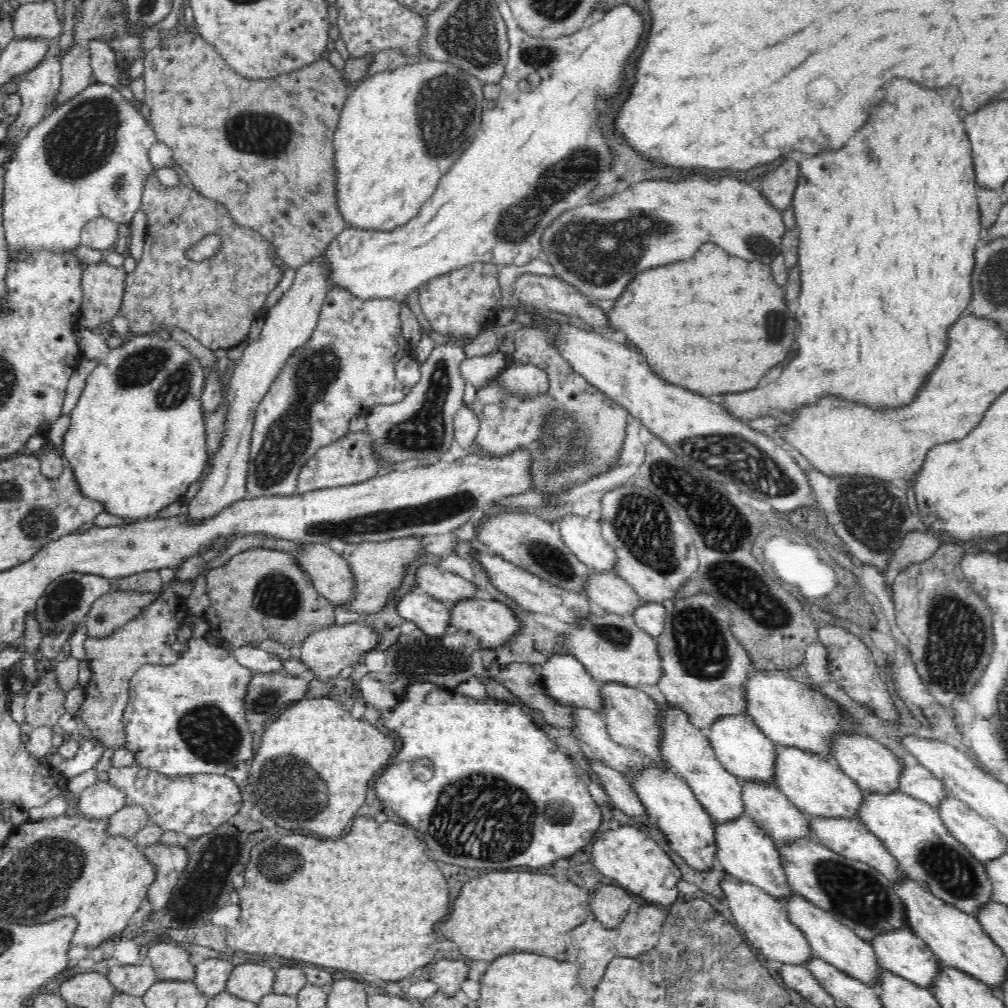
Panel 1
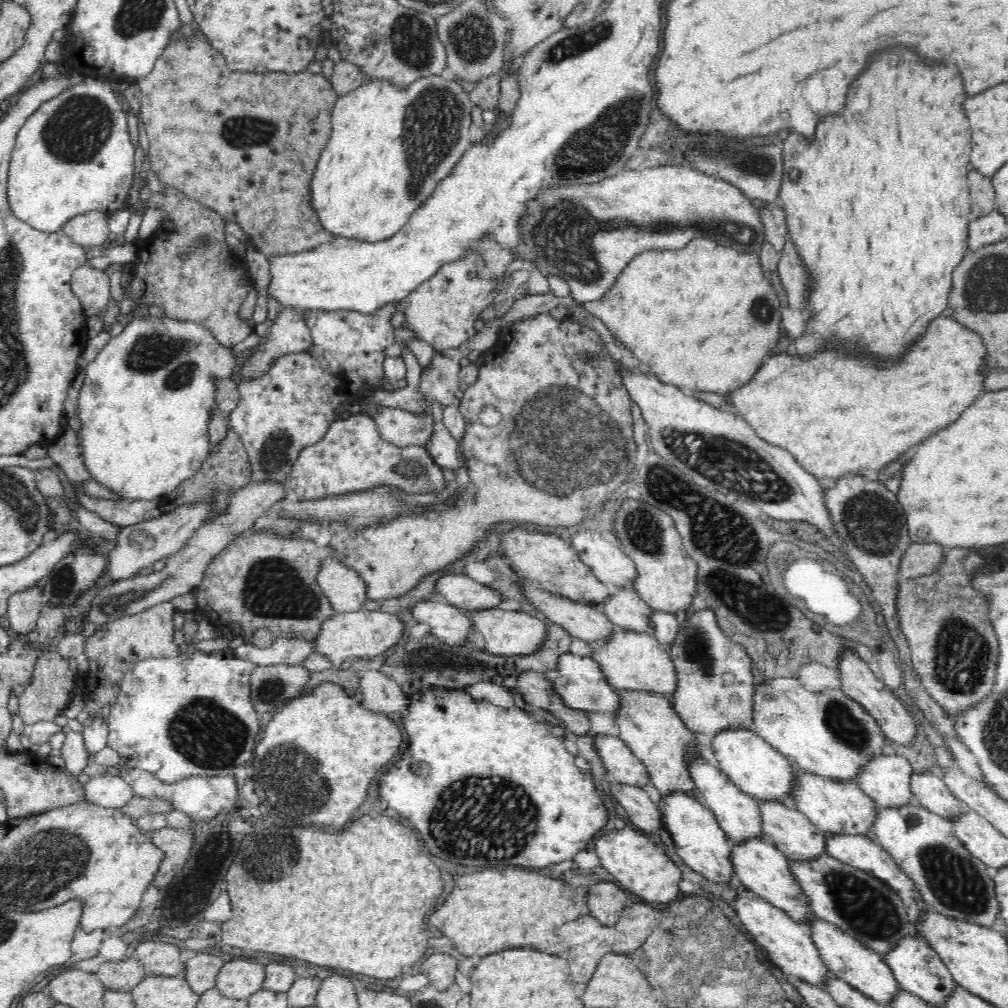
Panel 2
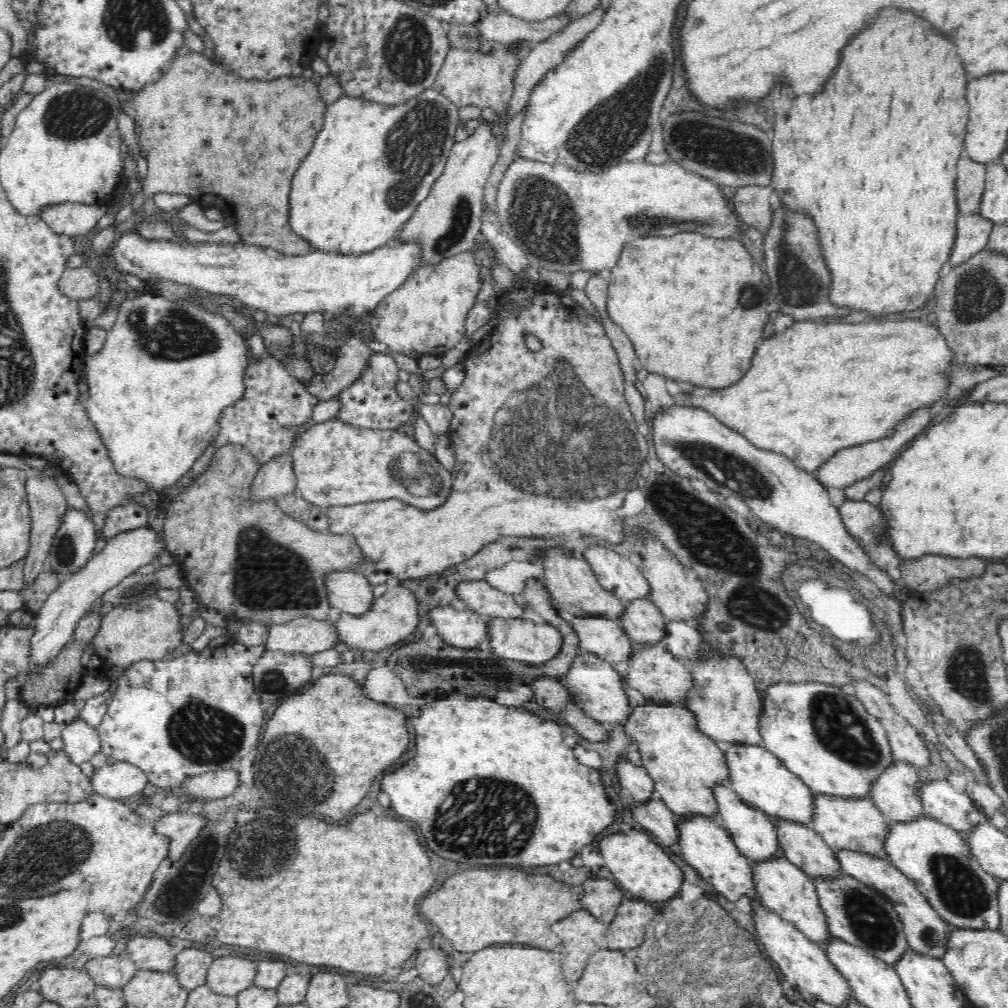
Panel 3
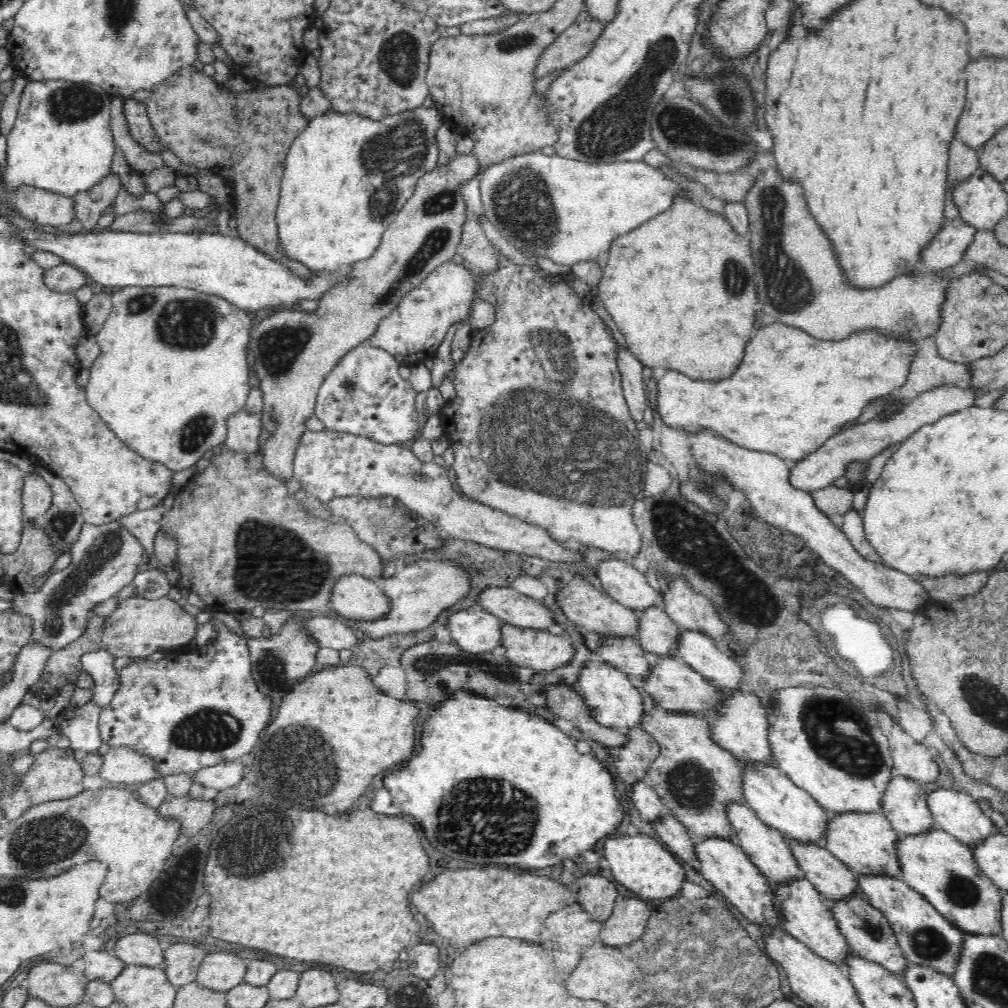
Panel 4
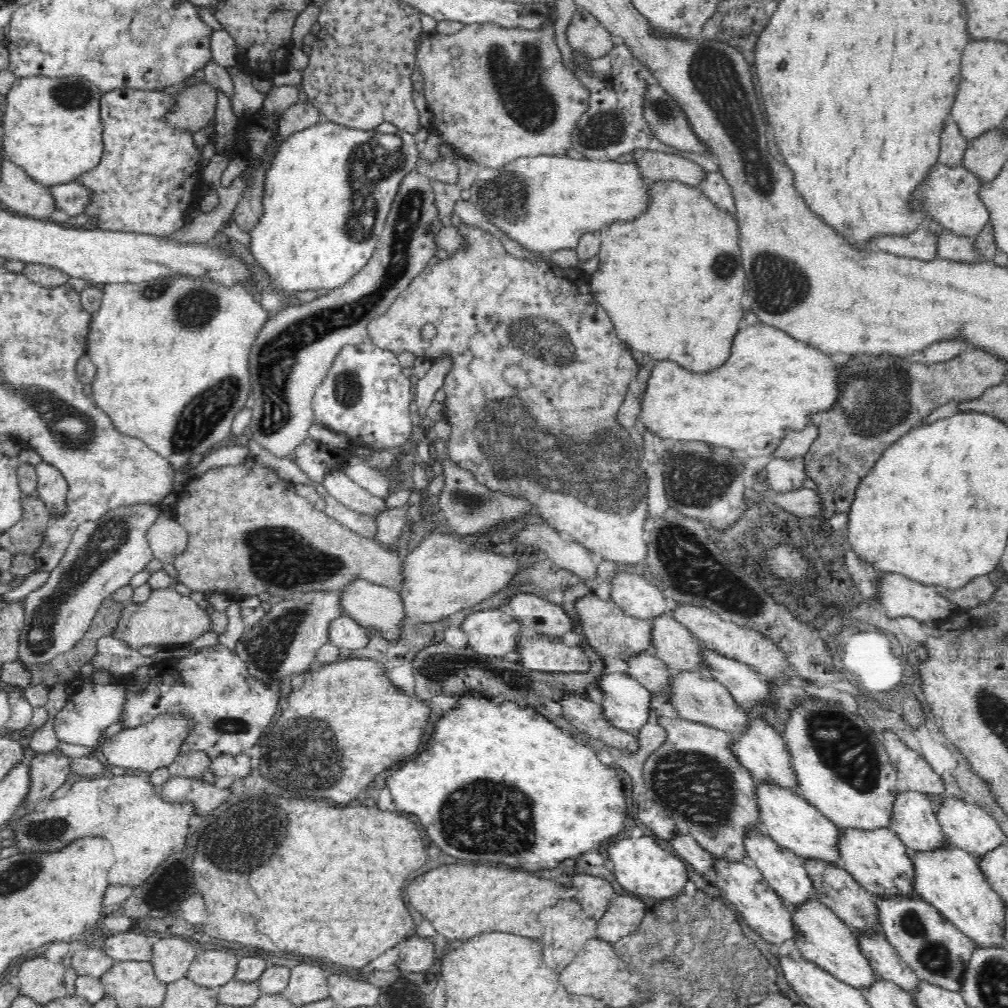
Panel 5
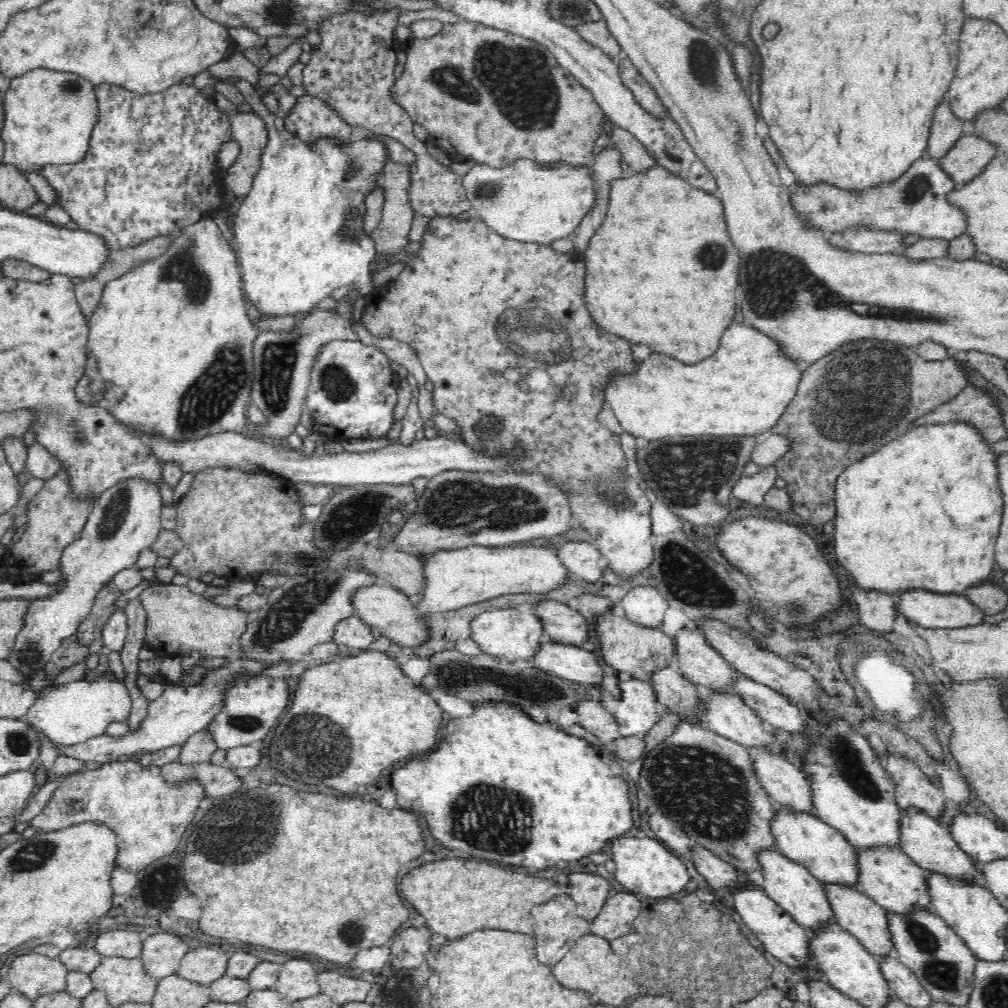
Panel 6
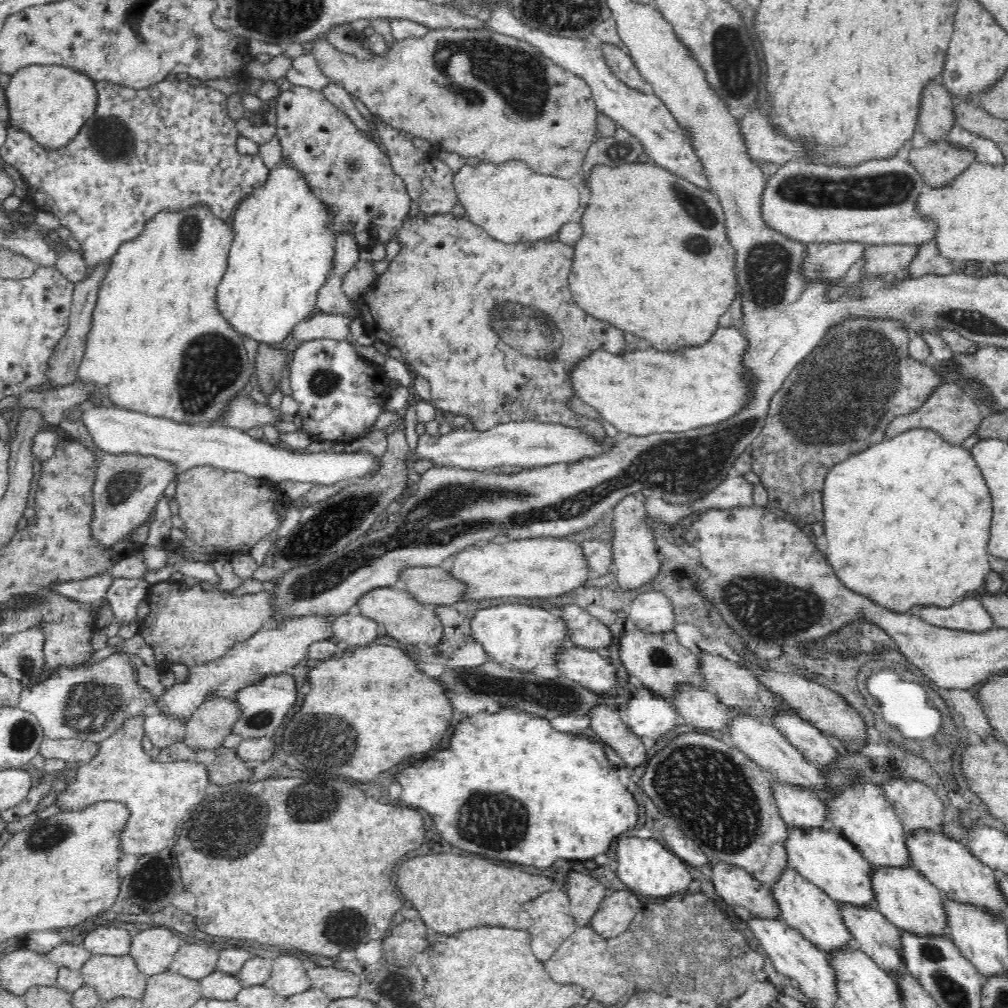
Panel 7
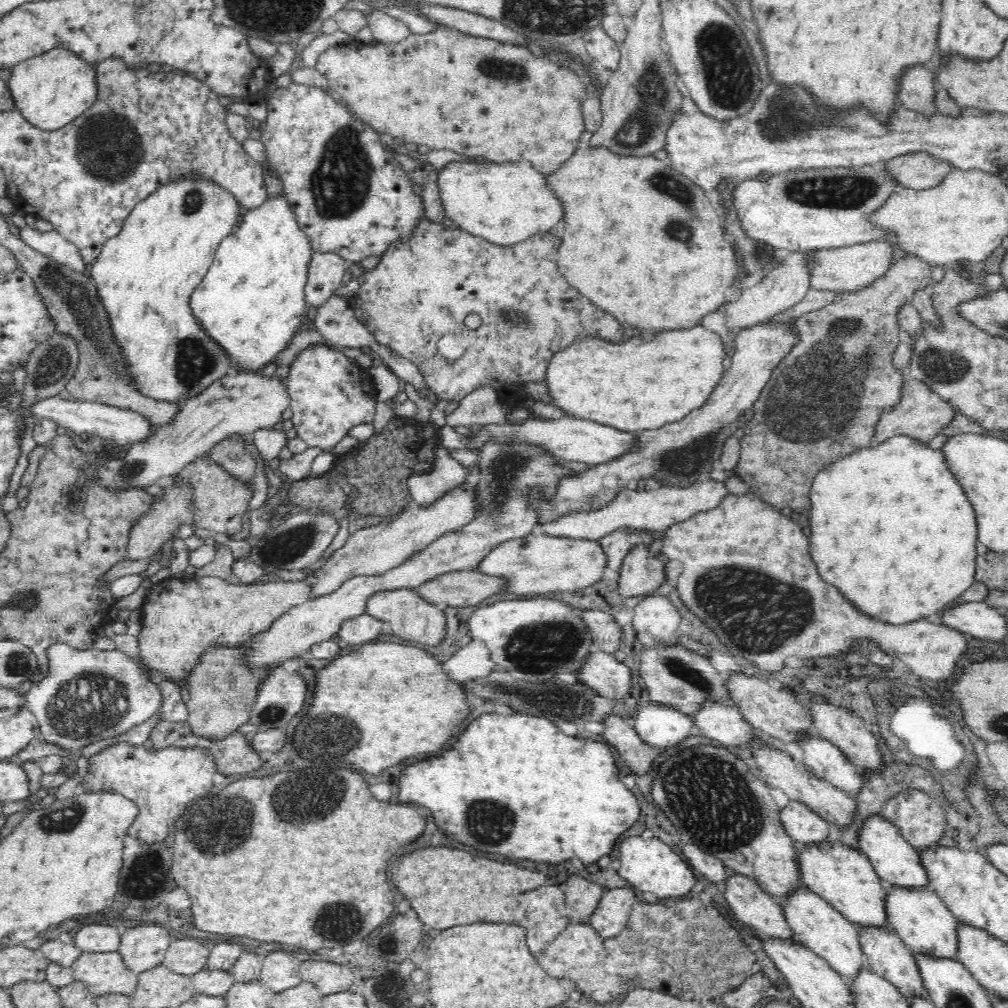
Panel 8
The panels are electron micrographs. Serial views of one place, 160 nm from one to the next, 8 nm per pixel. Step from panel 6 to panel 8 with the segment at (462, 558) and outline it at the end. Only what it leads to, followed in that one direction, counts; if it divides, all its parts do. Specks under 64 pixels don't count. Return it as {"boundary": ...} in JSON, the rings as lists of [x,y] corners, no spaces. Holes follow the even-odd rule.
{"boundary":[[[531,533],[524,538],[515,538],[512,541],[498,545],[478,566],[478,571],[490,575],[504,575],[510,579],[508,590],[516,594],[546,594],[546,592],[566,592],[592,586],[602,580],[602,574],[608,571],[608,555],[599,539],[573,539],[552,536],[533,536]]]}

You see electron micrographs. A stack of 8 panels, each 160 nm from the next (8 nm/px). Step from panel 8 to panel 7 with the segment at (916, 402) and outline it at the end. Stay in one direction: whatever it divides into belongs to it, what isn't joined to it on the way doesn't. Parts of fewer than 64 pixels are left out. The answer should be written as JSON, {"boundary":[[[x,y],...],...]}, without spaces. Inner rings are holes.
{"boundary":[[[940,383],[927,394],[924,402],[916,410],[890,420],[885,428],[885,436],[889,439],[907,430],[924,428],[935,432],[944,442],[958,445],[971,436],[984,412],[970,394],[964,394],[953,384]]]}

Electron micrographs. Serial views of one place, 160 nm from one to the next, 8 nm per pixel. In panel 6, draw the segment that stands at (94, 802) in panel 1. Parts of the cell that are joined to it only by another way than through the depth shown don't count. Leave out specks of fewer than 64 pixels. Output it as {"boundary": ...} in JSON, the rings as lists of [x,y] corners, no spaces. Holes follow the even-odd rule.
{"boundary":[[[242,655],[218,666],[218,668],[208,670],[196,686],[180,686],[178,684],[167,686],[159,698],[149,703],[148,717],[138,733],[128,732],[128,734],[117,738],[103,735],[76,744],[54,743],[54,746],[56,746],[59,756],[70,756],[70,758],[76,758],[76,760],[81,760],[84,763],[98,762],[98,764],[122,756],[136,758],[142,752],[152,754],[155,750],[178,743],[182,746],[198,730],[208,727],[217,714],[224,710],[227,691],[235,686],[235,681],[238,681],[239,678],[242,681],[243,678],[258,677],[263,675],[266,670],[274,667],[275,664],[267,664],[267,662],[261,662],[260,659]]]}

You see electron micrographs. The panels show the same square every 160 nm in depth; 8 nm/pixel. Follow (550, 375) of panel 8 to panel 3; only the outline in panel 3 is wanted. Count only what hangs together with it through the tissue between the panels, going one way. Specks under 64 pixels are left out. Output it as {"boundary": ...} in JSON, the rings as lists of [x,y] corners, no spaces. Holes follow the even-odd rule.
{"boundary":[[[911,318],[856,324],[800,321],[758,344],[752,366],[740,382],[728,388],[683,384],[686,392],[680,406],[700,408],[744,436],[756,449],[783,455],[812,474],[836,450],[879,439],[891,433],[893,424],[912,409],[939,403],[949,390],[943,370],[952,360],[951,350],[929,321]]]}

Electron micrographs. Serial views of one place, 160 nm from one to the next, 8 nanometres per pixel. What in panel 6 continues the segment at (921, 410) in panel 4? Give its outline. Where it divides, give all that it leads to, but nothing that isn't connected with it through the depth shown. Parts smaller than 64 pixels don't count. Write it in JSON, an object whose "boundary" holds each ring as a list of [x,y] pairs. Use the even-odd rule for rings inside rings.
{"boundary":[[[773,465],[762,466],[760,471],[752,476],[740,475],[733,484],[729,496],[746,502],[745,505],[762,509],[764,495],[774,486],[777,474],[773,472]]]}

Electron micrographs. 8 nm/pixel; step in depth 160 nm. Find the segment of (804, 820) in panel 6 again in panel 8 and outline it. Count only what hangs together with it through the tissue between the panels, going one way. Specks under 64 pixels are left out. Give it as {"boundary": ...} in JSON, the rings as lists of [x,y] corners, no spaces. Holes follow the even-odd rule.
{"boundary":[[[822,842],[817,846],[802,846],[798,854],[801,884],[823,898],[859,928],[890,928],[886,912],[887,887],[869,859],[860,850]]]}

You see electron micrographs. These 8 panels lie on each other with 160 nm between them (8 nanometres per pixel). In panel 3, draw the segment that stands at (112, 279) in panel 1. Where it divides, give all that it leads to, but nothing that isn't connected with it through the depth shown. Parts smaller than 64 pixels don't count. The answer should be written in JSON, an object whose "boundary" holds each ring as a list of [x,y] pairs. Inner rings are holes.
{"boundary":[[[86,265],[66,268],[57,278],[57,287],[71,299],[92,298],[99,290],[99,276]]]}

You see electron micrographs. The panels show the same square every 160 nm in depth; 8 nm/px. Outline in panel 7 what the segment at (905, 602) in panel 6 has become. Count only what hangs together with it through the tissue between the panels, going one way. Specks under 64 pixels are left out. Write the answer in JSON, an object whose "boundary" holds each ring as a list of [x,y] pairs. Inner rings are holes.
{"boundary":[[[967,596],[948,608],[935,608],[935,606],[920,606],[915,613],[924,621],[952,630],[966,632],[986,632],[995,628],[994,619],[988,609],[984,607],[980,598]]]}

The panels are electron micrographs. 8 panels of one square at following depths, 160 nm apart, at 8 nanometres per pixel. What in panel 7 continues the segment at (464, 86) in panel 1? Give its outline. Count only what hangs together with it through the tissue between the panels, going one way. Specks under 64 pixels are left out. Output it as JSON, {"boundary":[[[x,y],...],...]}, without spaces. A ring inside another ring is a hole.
{"boundary":[[[282,158],[282,164],[276,170],[269,171],[267,184],[242,202],[229,220],[233,238],[224,272],[213,294],[216,313],[240,338],[248,338],[265,346],[280,346],[290,336],[294,326],[312,314],[316,306],[317,290],[331,267],[337,237],[329,230],[330,217],[316,195],[310,193],[310,187],[298,175],[298,170],[289,168]]]}

